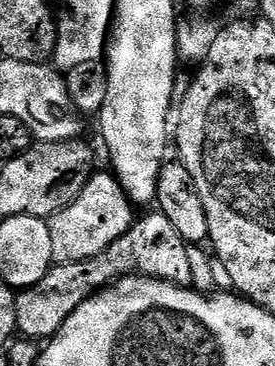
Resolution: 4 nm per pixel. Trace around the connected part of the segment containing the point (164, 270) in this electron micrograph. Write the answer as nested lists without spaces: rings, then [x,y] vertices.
[[[153,210],[150,216],[145,216],[142,220],[140,217],[129,232],[123,234],[123,238],[111,242],[111,246],[107,246],[107,250],[103,254],[74,264],[54,263],[48,274],[39,282],[35,282],[35,286],[20,289],[17,293],[17,305],[19,306],[18,333],[30,340],[48,341],[56,336],[58,330],[67,322],[67,318],[71,318],[71,314],[75,314],[75,310],[83,301],[89,299],[98,290],[120,280],[123,276],[140,274],[142,276],[153,276],[156,280],[169,280],[172,284],[192,285],[191,262],[187,258],[189,247],[190,245],[186,244],[183,238],[179,238],[179,230],[175,230],[175,225],[161,211]]]

